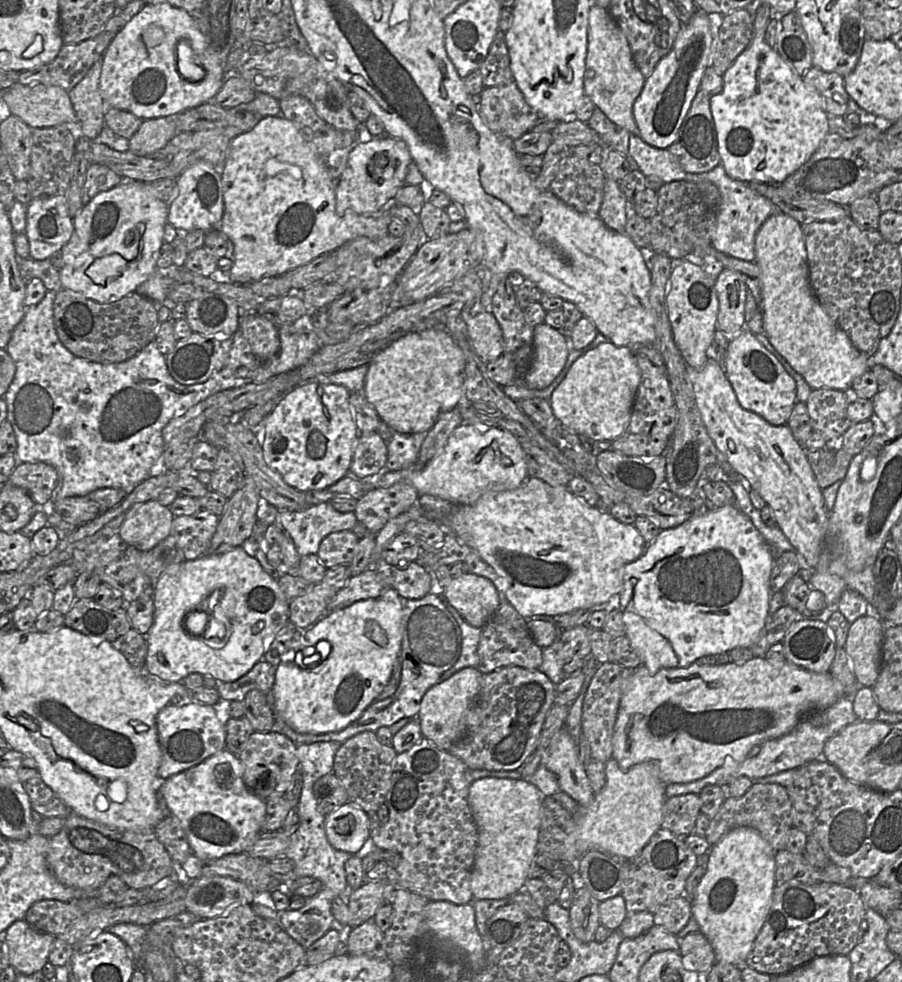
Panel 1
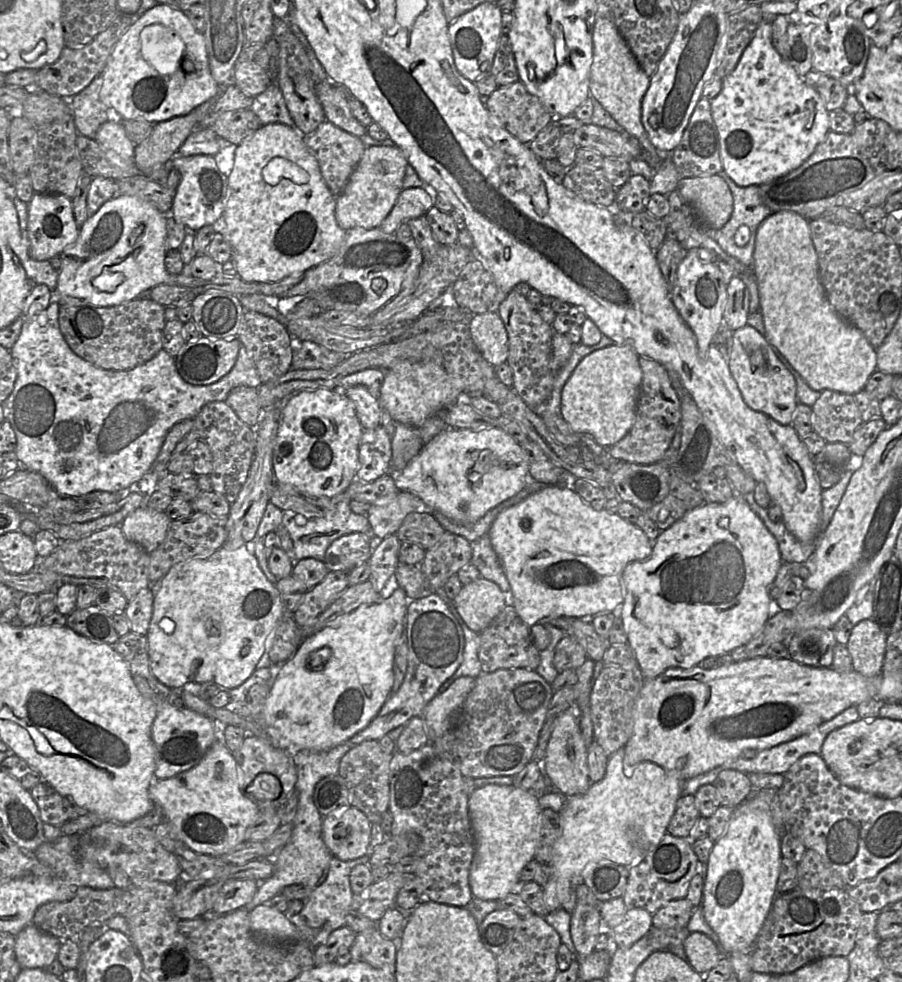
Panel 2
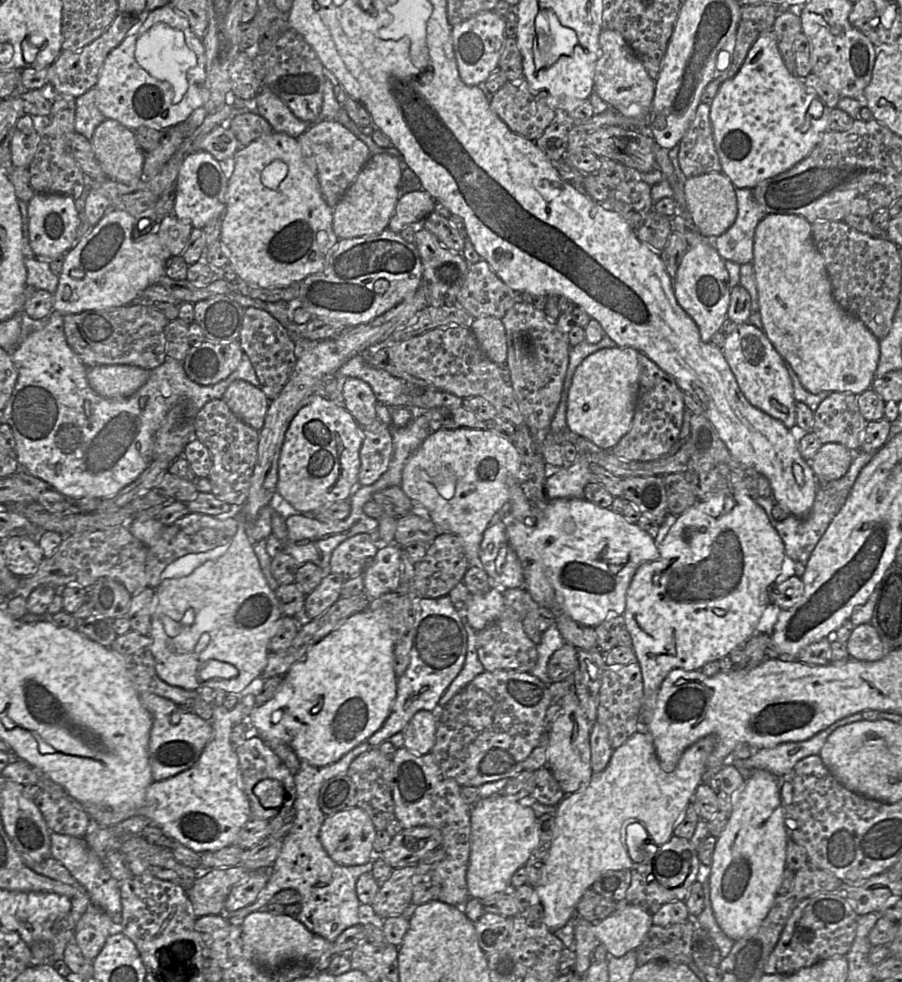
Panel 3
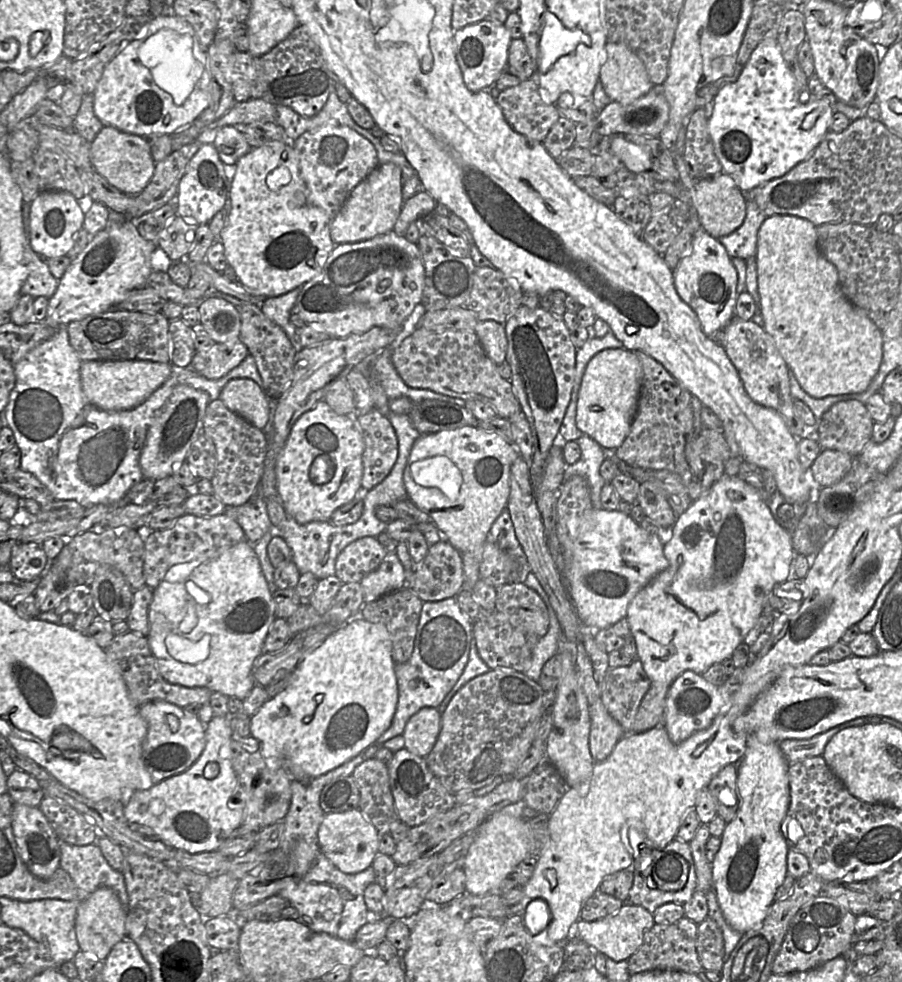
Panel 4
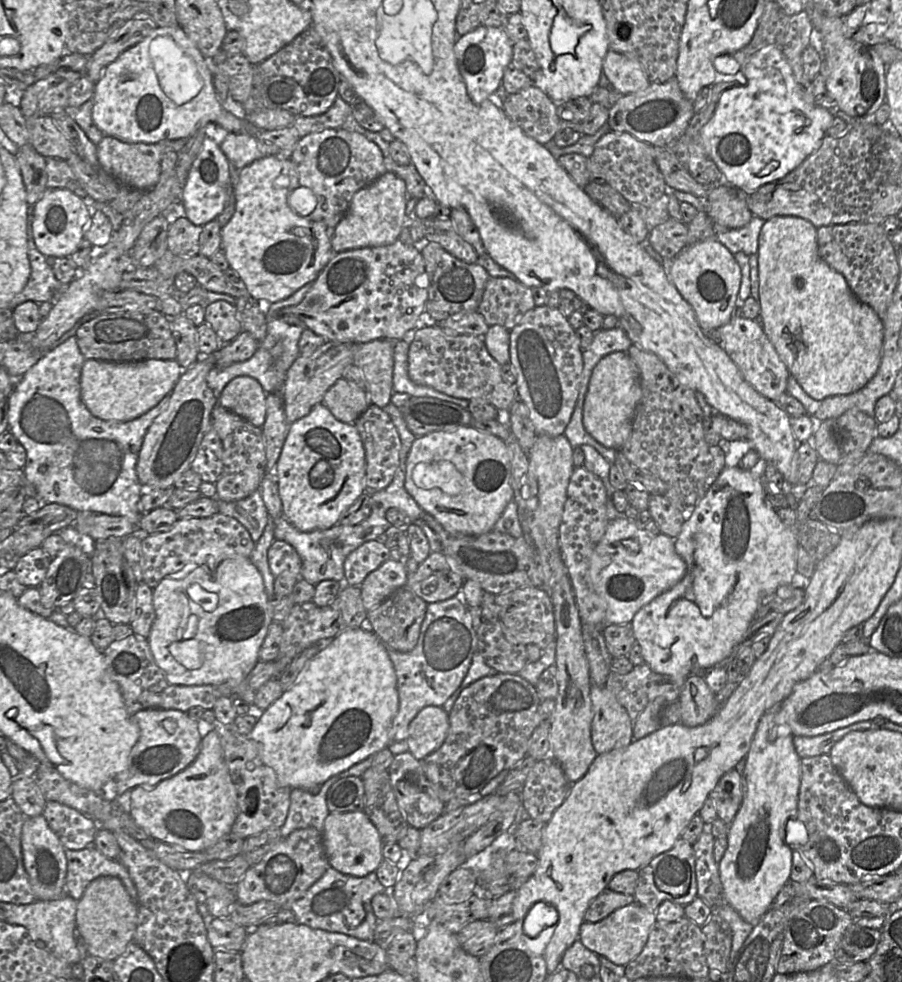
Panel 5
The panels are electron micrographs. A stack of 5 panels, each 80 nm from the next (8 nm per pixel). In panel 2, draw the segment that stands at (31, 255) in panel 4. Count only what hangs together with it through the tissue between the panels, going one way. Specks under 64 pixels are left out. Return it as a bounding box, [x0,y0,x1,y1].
[13,197,58,292]

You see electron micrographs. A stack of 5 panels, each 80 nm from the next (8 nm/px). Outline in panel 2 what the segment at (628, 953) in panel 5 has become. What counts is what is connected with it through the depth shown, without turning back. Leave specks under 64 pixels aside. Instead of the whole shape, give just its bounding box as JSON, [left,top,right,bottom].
[611,909,653,948]

